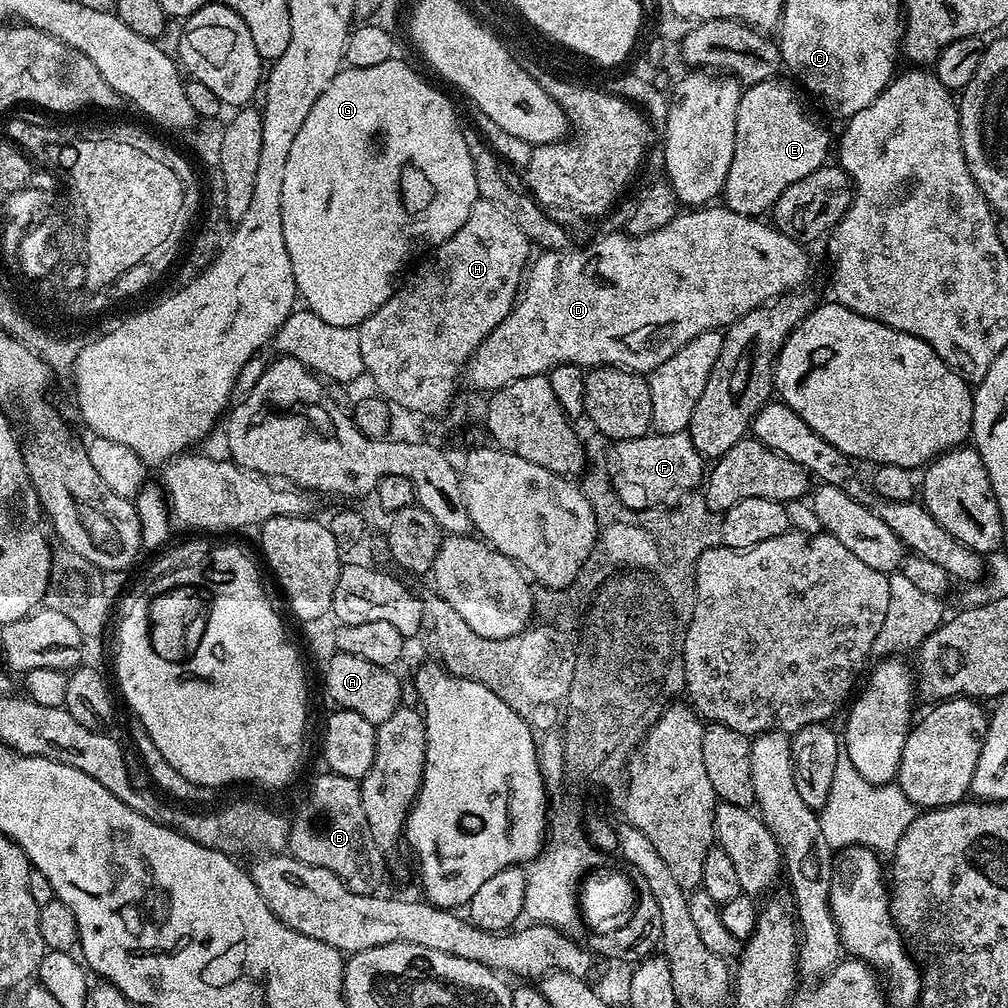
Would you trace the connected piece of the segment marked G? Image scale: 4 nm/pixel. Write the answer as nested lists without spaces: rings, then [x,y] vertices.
[[[393,58],[390,62],[382,62],[382,66],[366,66],[365,68],[345,67],[330,82],[330,86],[326,86],[326,90],[322,90],[322,94],[314,102],[314,106],[310,106],[310,114],[306,118],[306,122],[302,122],[302,130],[298,134],[298,138],[294,138],[294,142],[290,145],[290,158],[286,158],[286,175],[282,181],[282,238],[286,238],[286,254],[290,254],[290,266],[294,270],[294,282],[296,290],[301,301],[306,303],[307,311],[318,314],[318,318],[322,318],[322,322],[330,322],[330,326],[346,326],[347,328],[359,329],[361,322],[366,318],[370,318],[374,314],[374,310],[378,310],[378,306],[382,306],[392,296],[398,287],[398,279],[396,280],[396,264],[404,264],[419,248],[428,248],[427,250],[435,250],[442,242],[446,242],[458,230],[458,226],[462,226],[462,222],[466,222],[466,218],[470,218],[470,206],[474,206],[474,202],[478,199],[474,178],[474,163],[471,162],[469,147],[463,137],[465,129],[460,126],[460,120],[456,117],[456,112],[452,109],[452,104],[435,88],[432,84],[427,84],[414,69],[408,64],[403,64],[400,58]]]

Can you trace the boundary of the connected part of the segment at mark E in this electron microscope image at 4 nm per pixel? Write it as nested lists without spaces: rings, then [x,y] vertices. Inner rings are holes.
[[[780,78],[749,84],[740,93],[734,162],[726,174],[723,203],[743,216],[763,217],[778,202],[786,186],[825,167],[828,132],[804,109],[800,96]]]

